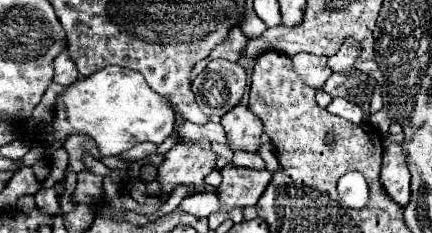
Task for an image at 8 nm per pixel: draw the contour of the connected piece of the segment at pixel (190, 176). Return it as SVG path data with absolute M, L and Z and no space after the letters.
M177 143L159 165L157 179L161 181L163 197L167 197L175 185L201 187L203 177L217 167L217 155L209 149L189 143Z

